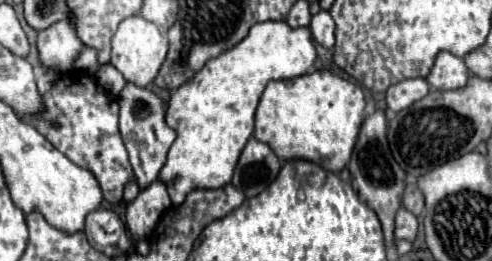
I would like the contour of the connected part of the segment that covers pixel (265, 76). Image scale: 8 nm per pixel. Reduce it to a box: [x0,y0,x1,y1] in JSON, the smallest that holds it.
[159,20,317,206]

